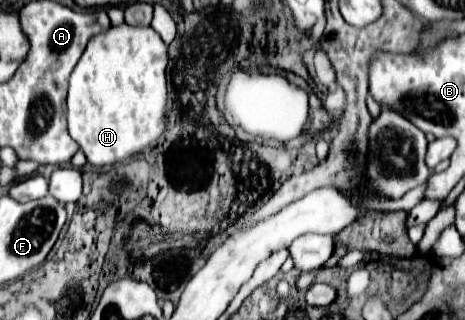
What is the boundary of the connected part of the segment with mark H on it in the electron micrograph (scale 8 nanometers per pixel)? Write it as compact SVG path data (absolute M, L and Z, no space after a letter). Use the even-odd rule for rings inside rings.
M111 26L87 44L69 80L69 134L93 166L117 164L165 132L167 46L149 26Z

